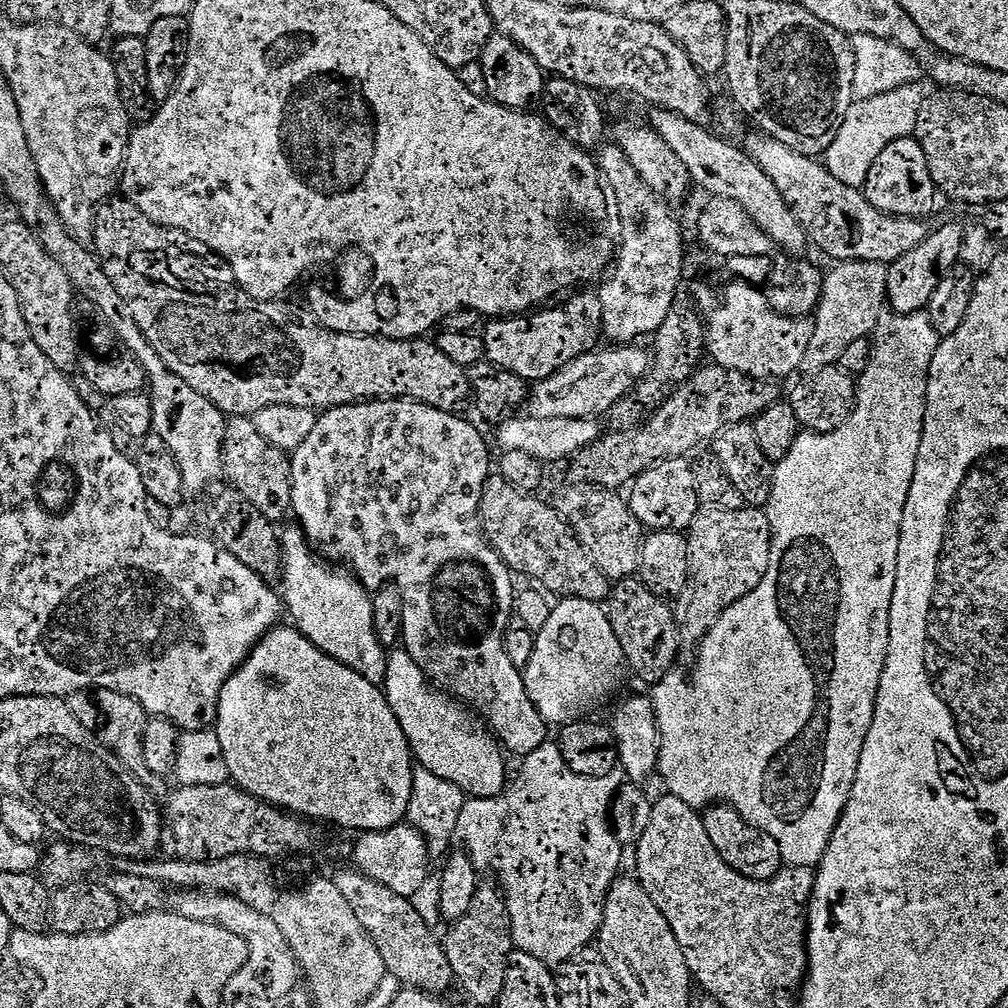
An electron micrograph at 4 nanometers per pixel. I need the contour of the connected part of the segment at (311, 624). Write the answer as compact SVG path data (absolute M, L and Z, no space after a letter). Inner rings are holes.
M292 526L279 533L280 554L282 557L282 581L284 580L284 592L282 588L282 604L292 615L291 623L303 636L318 650L322 650L330 658L342 662L350 670L358 674L371 677L372 651L376 648L376 616L372 613L372 600L367 589L360 585L360 581L347 571L325 562L314 551L311 544L304 536L299 526Z

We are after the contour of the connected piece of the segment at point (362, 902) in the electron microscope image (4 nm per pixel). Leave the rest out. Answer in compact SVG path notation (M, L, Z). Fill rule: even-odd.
M387 890L364 892L358 899L362 928L369 934L382 957L387 975L398 980L407 989L442 996L455 985L453 967L447 961L443 943L435 931L422 921L411 899Z

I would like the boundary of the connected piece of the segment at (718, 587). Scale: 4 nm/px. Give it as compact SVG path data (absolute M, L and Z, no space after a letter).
M701 507L689 526L688 581L675 597L674 611L681 645L699 645L734 602L746 598L766 578L772 553L772 527L763 508L722 510Z

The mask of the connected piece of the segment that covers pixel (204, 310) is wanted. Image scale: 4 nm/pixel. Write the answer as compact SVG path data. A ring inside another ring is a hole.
M113 198L104 201L96 210L96 223L94 225L94 251L100 257L100 264L106 270L106 278L114 282L114 290L126 298L126 306L130 306L130 314L134 322L142 330L142 334L154 346L154 350L162 358L162 362L178 378L182 378L202 398L206 398L224 413L225 417L247 416L249 418L256 415L258 410L266 410L266 406L302 406L313 410L327 410L346 406L347 404L359 404L361 400L411 400L411 387L400 388L400 348L399 340L385 340L382 336L355 336L345 332L335 332L325 328L323 324L316 321L316 317L311 312L300 306L293 306L283 302L273 302L271 300L255 300L250 298L236 285L234 270L230 270L221 256L216 255L202 242L198 242L193 236L187 236L176 228L163 228L161 224L156 224L138 206L123 198Z

